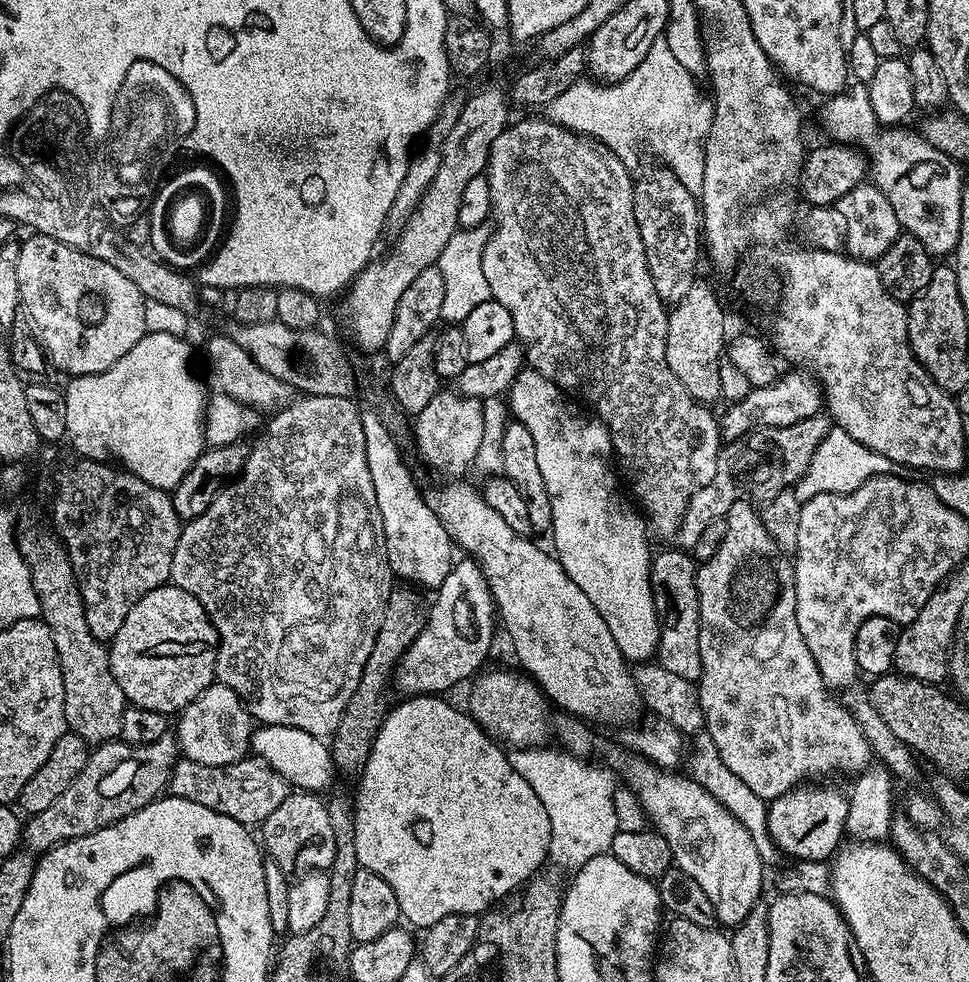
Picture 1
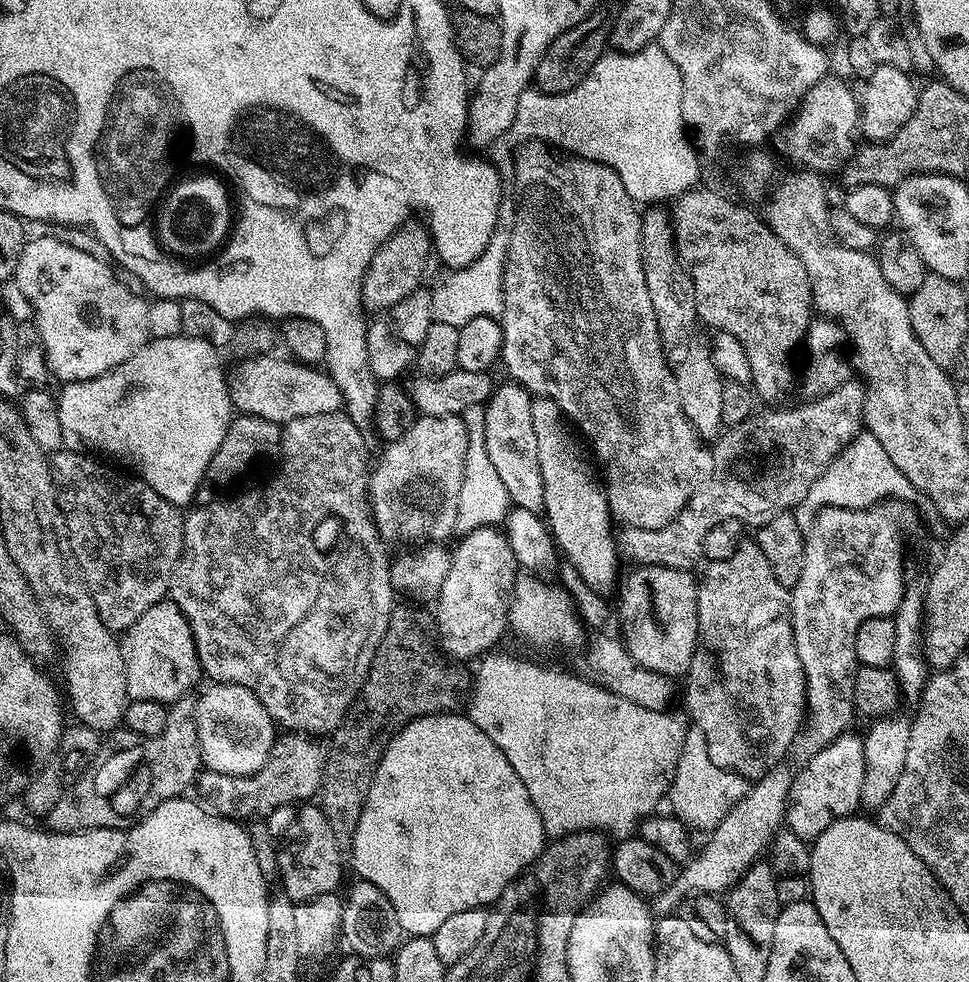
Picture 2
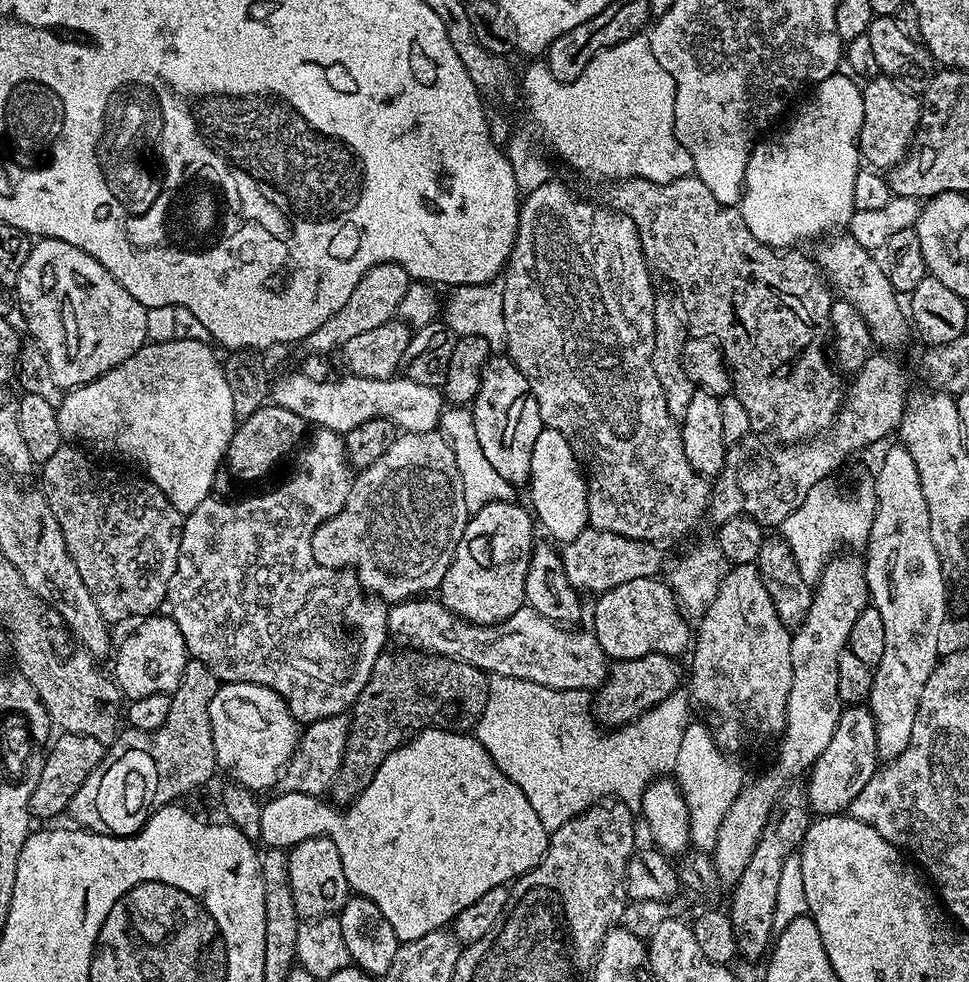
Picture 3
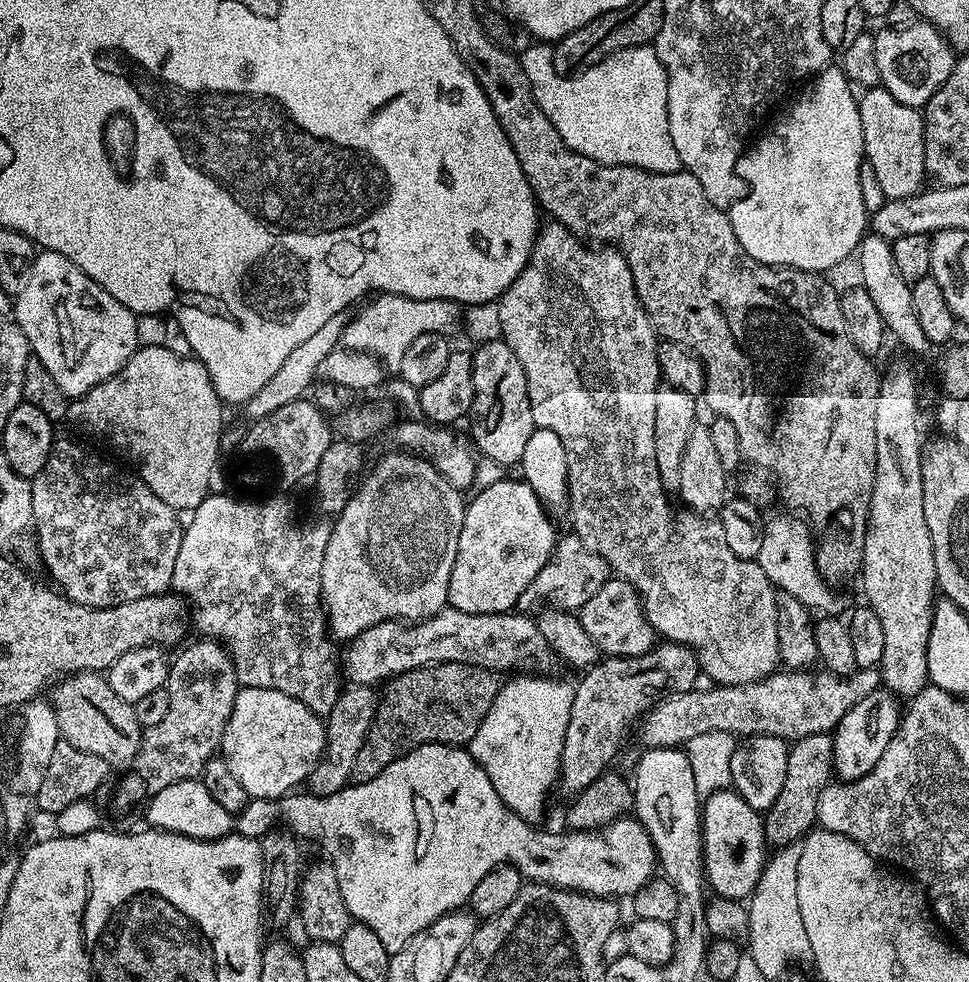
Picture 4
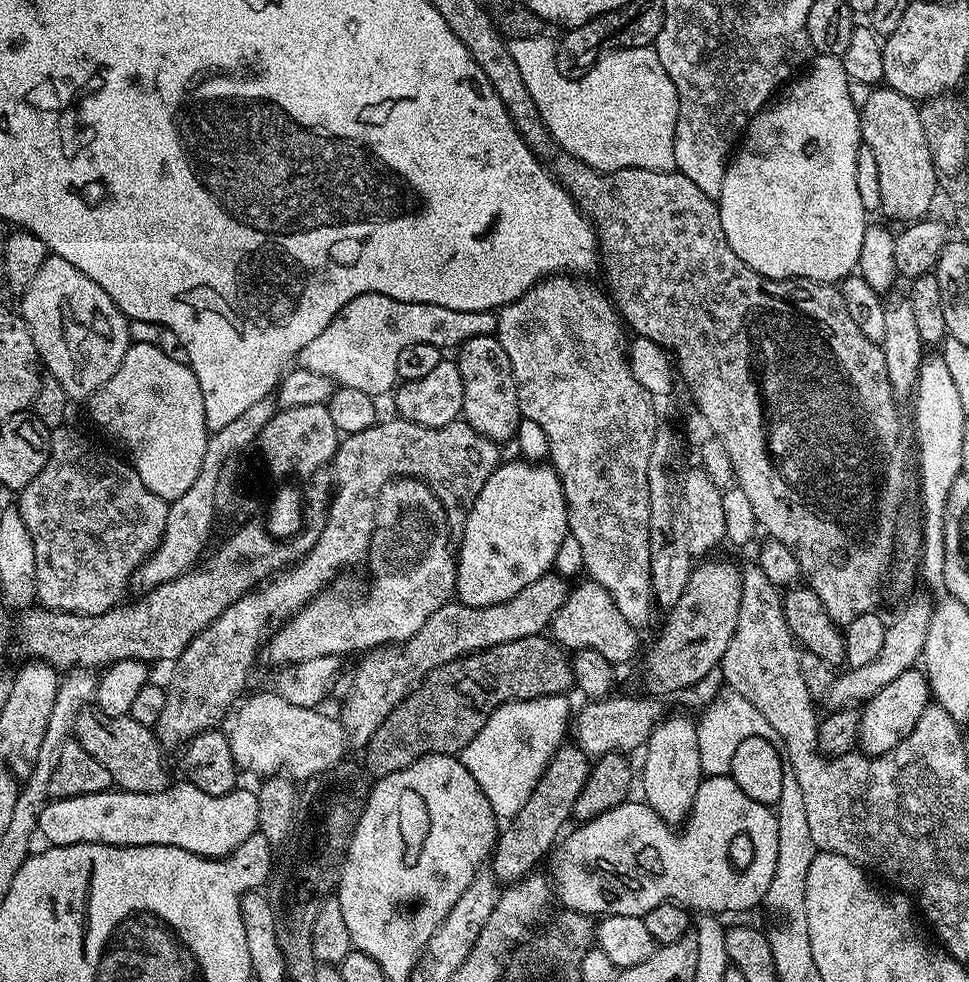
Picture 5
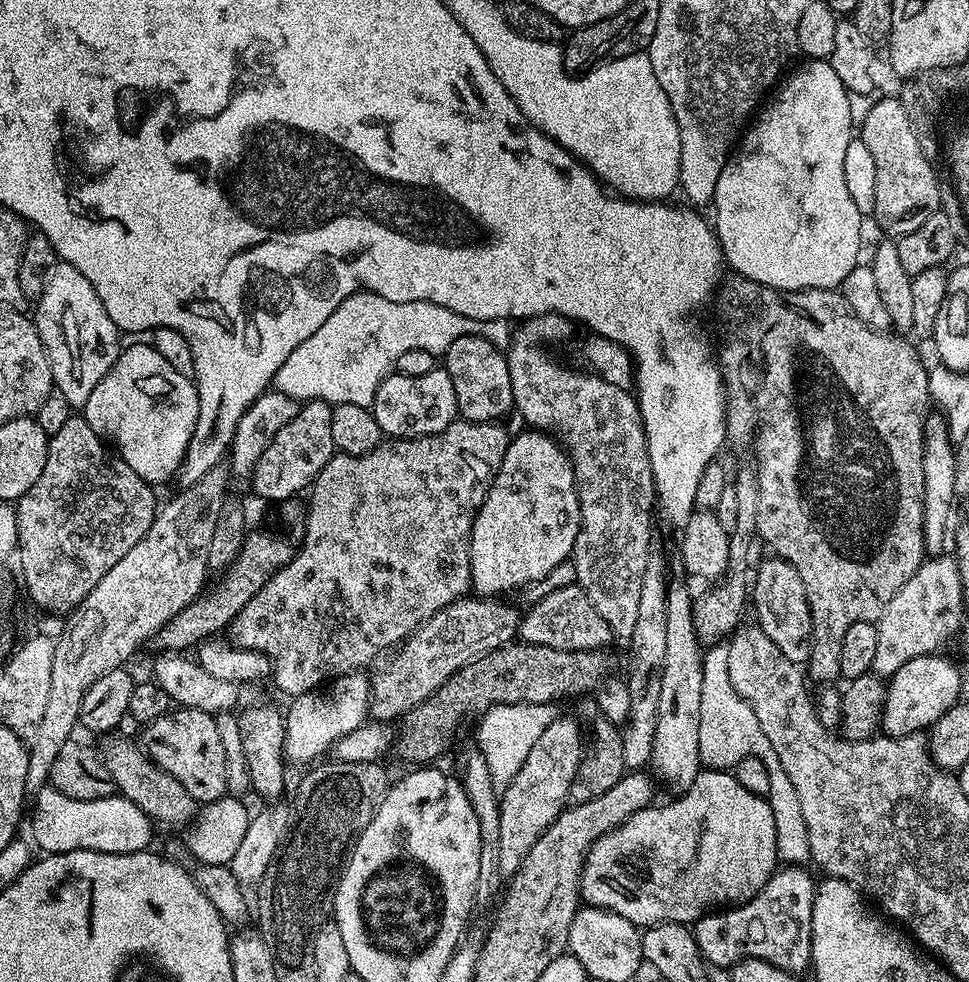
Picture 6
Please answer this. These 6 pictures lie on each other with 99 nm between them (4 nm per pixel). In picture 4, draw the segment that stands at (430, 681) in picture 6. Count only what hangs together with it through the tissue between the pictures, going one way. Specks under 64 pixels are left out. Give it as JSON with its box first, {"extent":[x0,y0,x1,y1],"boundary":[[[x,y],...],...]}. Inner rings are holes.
{"extent":[310,534,610,796],"boundary":[[[575,534],[567,535],[561,535],[557,539],[556,549],[553,550],[546,566],[542,566],[534,582],[526,586],[519,602],[521,609],[530,610],[526,608],[536,607],[539,609],[541,606],[548,605],[565,610],[579,610],[586,602],[590,602],[590,598],[594,598],[594,594],[598,594],[598,590],[609,580],[610,569],[604,559],[586,550],[586,546],[582,546],[582,542]],[[348,686],[341,691],[338,702],[328,711],[324,725],[324,752],[314,766],[310,777],[311,795],[329,796],[341,792],[352,780],[354,761],[358,759],[358,750],[372,725],[376,713],[377,693],[368,686]]]}

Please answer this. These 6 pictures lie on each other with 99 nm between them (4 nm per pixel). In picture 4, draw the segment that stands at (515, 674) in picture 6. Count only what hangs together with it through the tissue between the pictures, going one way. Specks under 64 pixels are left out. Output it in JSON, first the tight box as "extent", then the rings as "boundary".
{"extent":[352,664,501,784],"boundary":[[[430,664],[427,668],[415,668],[400,676],[393,676],[383,685],[384,693],[379,693],[372,725],[362,742],[362,750],[358,750],[358,759],[354,761],[352,780],[361,784],[370,782],[370,778],[378,778],[386,766],[395,764],[398,758],[423,744],[467,746],[474,734],[478,734],[478,726],[482,726],[482,718],[486,718],[490,706],[494,706],[501,683],[497,673],[473,664]]]}

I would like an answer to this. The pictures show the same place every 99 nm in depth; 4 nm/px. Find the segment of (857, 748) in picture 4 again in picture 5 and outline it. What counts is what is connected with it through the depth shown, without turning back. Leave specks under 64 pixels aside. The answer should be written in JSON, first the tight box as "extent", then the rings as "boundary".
{"extent":[859,667,929,757],"boundary":[[[919,667],[907,668],[898,674],[890,686],[882,686],[882,690],[878,690],[878,694],[874,694],[874,698],[863,705],[860,712],[859,751],[873,757],[894,750],[894,746],[898,746],[898,742],[906,738],[910,730],[914,730],[918,718],[922,718],[929,703],[928,680]]]}

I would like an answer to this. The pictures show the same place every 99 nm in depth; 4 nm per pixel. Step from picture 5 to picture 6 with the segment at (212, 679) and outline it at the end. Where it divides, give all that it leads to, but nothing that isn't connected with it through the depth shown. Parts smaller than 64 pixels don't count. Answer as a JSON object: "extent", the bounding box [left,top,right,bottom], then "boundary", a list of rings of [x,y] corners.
{"extent":[230,418,510,698],"boundary":[[[457,418],[453,420],[446,430],[442,430],[433,436],[410,436],[407,438],[388,438],[360,456],[337,454],[326,462],[326,466],[316,475],[316,479],[310,485],[312,497],[307,497],[306,507],[308,517],[304,520],[304,541],[296,549],[296,557],[282,570],[278,570],[246,602],[242,611],[232,619],[230,625],[231,643],[237,648],[249,648],[255,652],[267,653],[274,668],[274,680],[280,683],[284,692],[289,692],[289,697],[295,698],[303,692],[313,691],[340,676],[351,672],[368,670],[368,667],[379,658],[380,655],[391,653],[393,649],[404,643],[425,620],[429,620],[438,610],[450,606],[455,600],[465,599],[472,587],[470,578],[470,538],[474,518],[486,498],[492,479],[496,477],[498,466],[508,449],[510,432],[504,429],[500,422],[474,422]]]}

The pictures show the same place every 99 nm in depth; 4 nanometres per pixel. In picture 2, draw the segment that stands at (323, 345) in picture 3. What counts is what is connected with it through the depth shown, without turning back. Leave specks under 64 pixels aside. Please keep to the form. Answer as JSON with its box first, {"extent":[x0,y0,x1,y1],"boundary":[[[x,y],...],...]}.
{"extent":[360,222,434,314],"boundary":[[[405,222],[392,235],[389,240],[382,242],[370,258],[370,266],[366,266],[366,274],[362,278],[360,287],[360,303],[372,314],[385,312],[387,308],[393,308],[402,298],[406,298],[415,288],[421,287],[424,276],[424,263],[428,260],[428,252],[433,251],[434,245],[430,234],[425,227],[420,228],[413,222]]]}

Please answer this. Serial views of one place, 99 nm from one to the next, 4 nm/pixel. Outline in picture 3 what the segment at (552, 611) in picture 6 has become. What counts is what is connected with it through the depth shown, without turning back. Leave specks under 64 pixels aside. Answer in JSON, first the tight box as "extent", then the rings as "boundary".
{"extent":[590,576,693,661],"boundary":[[[656,576],[634,578],[608,592],[599,593],[595,600],[596,609],[592,612],[590,630],[598,638],[609,661],[633,660],[646,654],[680,658],[693,643],[693,629],[688,629],[689,621],[677,604],[676,595],[663,579]]]}

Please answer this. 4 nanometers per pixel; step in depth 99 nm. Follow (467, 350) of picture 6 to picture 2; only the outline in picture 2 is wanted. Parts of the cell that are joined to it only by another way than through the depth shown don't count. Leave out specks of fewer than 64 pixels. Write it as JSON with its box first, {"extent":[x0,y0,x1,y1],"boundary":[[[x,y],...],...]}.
{"extent":[484,383,543,513],"boundary":[[[497,383],[492,389],[488,403],[484,405],[485,452],[498,470],[511,503],[522,510],[543,513],[542,466],[538,466],[538,438],[534,435],[534,414],[532,413],[534,397],[521,384],[507,383]]]}

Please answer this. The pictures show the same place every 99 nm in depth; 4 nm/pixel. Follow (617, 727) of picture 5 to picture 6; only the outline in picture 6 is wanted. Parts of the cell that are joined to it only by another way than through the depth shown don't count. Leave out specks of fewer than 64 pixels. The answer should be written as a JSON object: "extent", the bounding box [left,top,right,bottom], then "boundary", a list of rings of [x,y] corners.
{"extent":[499,714,582,878],"boundary":[[[564,714],[557,715],[555,720],[542,730],[542,738],[530,746],[530,754],[526,754],[526,760],[522,762],[522,768],[514,774],[509,784],[503,785],[499,793],[499,870],[501,877],[511,878],[522,866],[526,854],[530,854],[530,846],[538,842],[538,838],[552,825],[564,811],[568,798],[568,787],[576,773],[576,767],[580,765],[582,744],[580,748],[580,728]]]}

